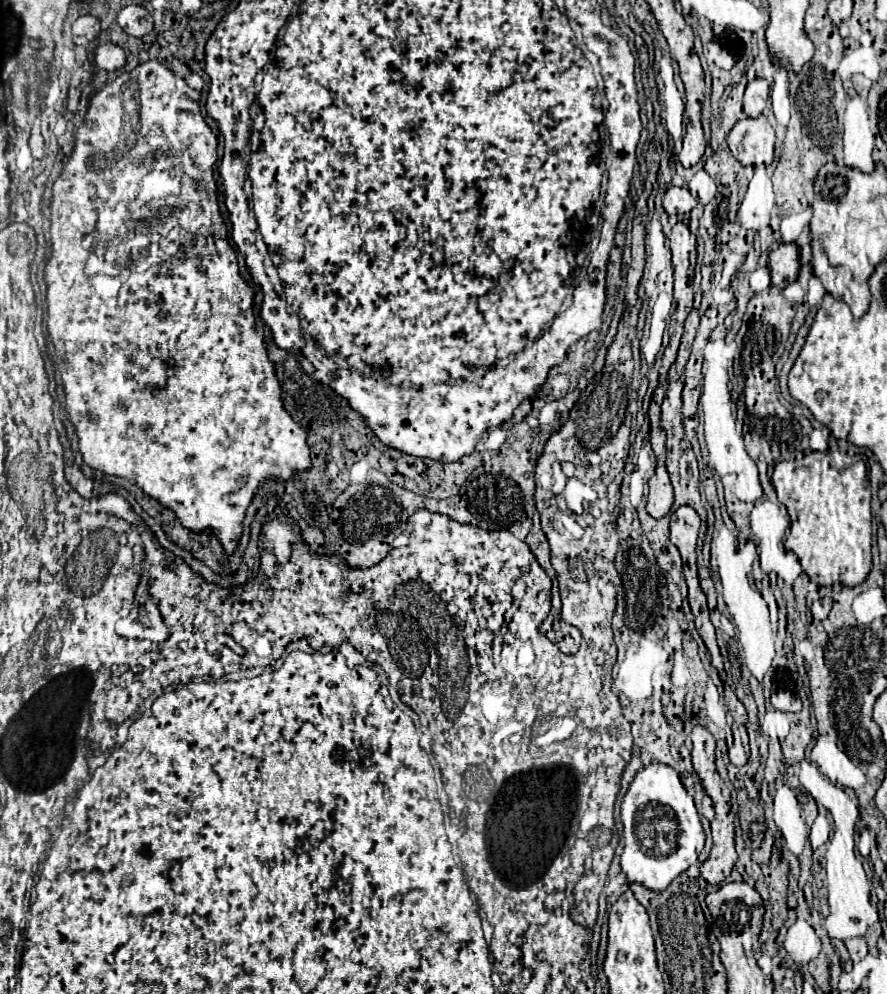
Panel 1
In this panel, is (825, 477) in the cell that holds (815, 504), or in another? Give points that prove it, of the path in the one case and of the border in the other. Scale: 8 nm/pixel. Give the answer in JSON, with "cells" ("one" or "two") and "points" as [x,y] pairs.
{"cells":"one","points":[[822,499]]}

